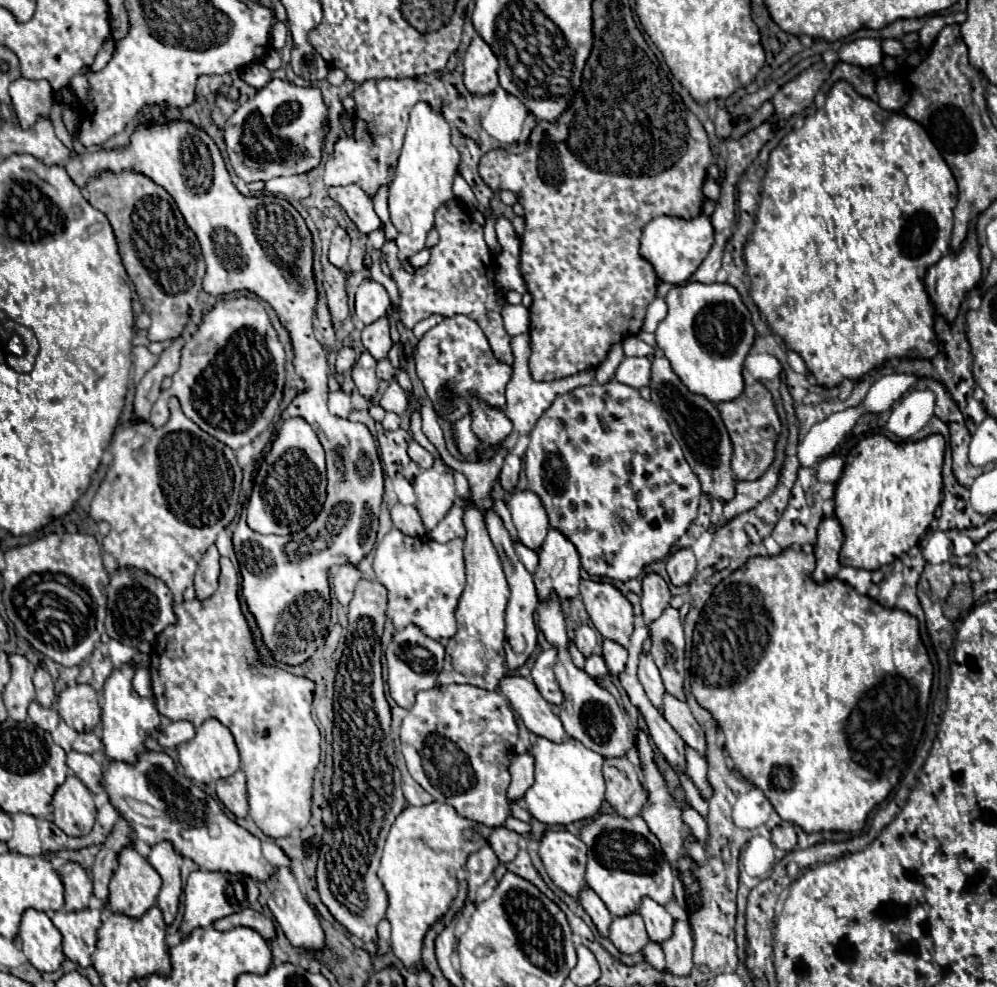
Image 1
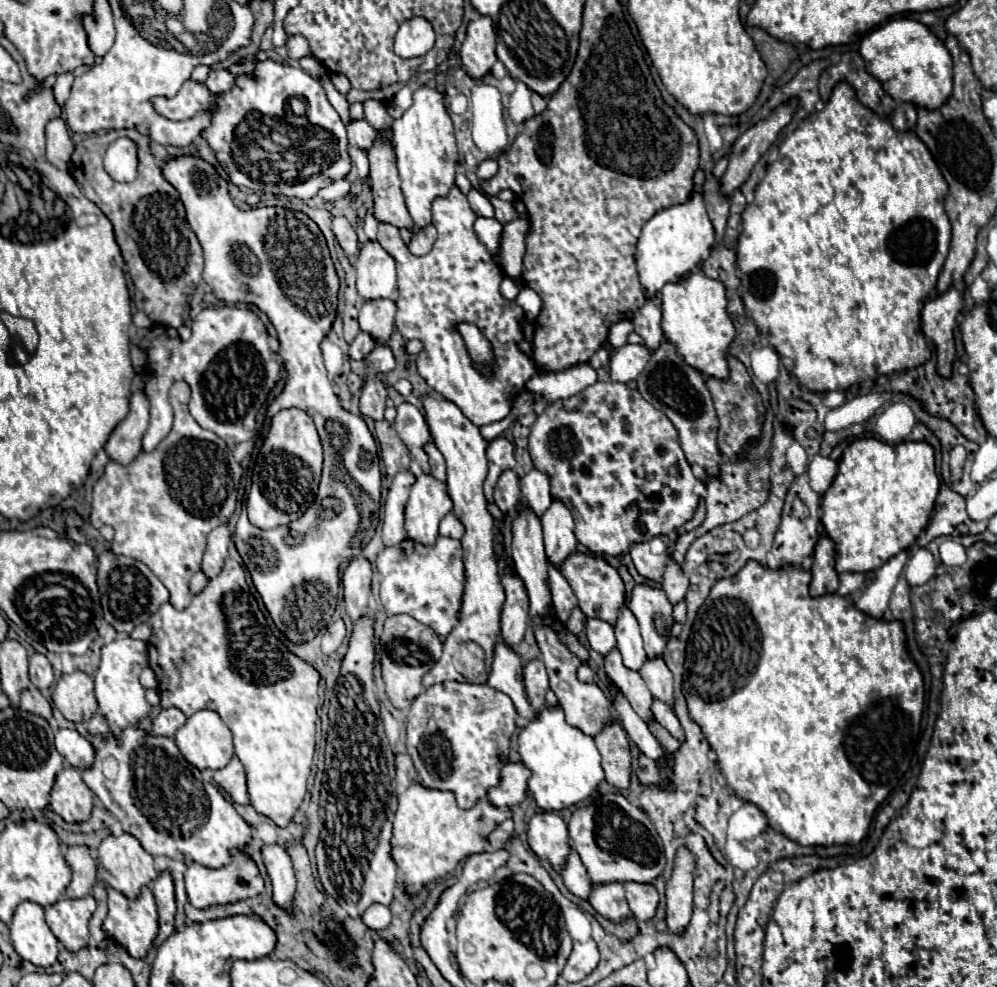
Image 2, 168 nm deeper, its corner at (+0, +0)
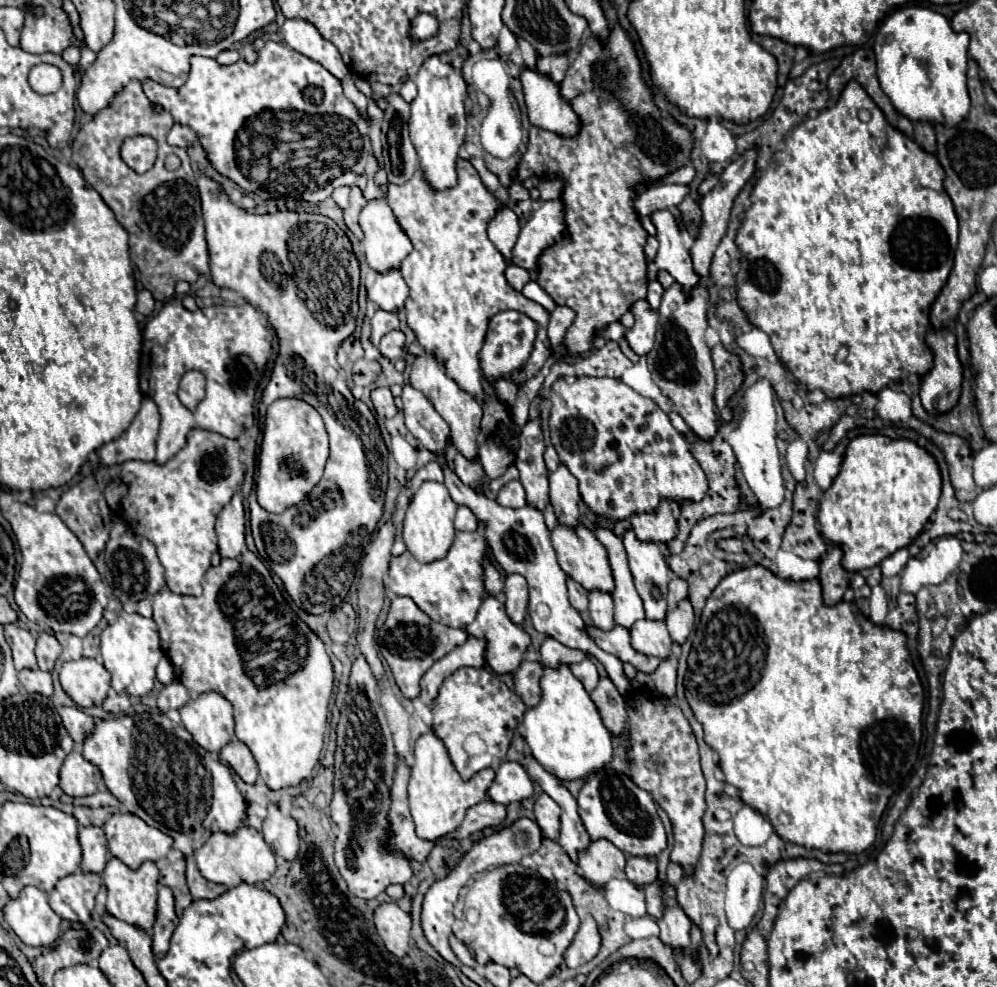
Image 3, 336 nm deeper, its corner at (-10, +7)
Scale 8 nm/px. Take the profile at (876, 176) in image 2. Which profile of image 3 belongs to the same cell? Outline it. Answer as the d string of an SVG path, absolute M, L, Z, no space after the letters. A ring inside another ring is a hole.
M850 81L846 85L834 107L824 109L816 117L802 121L790 133L790 137L786 137L784 149L778 151L774 157L776 159L768 165L766 173L754 185L754 191L750 195L752 205L746 211L746 217L736 235L736 245L742 255L740 261L744 265L766 265L766 267L740 267L736 273L738 291L736 299L740 309L746 313L748 321L760 331L768 333L776 355L798 379L798 383L802 383L808 391L820 389L830 399L852 397L864 391L876 395L884 387L888 387L890 381L902 381L912 373L916 375L928 373L928 369L932 369L932 351L924 341L930 325L928 311L952 271L954 251L958 245L958 219L948 193L944 193L942 187L944 169L940 169L936 157L920 149L910 137L906 137L898 129L892 129L892 125L888 125L888 121L884 119L884 113L856 81ZM860 109L870 111L872 117L868 123L860 121L858 117Z

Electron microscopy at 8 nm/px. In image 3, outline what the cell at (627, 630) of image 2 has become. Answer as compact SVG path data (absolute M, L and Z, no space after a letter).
M594 523L594 535L608 551L608 559L610 559L610 567L612 567L612 575L614 575L614 585L616 585L612 591L614 621L618 625L630 629L634 625L634 621L638 621L640 617L646 617L646 615L644 615L640 595L636 593L634 583L632 583L632 573L628 569L628 559L624 553L622 539L616 537L610 529L602 527L600 523Z

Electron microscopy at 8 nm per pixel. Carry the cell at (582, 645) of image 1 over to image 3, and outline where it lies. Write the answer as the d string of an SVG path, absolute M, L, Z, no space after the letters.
M568 577L568 581L566 581L566 585L568 585L570 605L572 605L576 611L584 611L584 609L588 607L588 591L586 591L580 583L576 583L574 579L570 579L570 577Z

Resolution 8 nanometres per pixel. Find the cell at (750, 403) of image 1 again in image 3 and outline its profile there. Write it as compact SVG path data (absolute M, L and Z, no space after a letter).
M718 343L712 347L712 361L714 361L714 371L716 371L716 391L714 391L716 407L718 407L720 419L730 421L732 411L728 407L728 399L740 389L740 383L744 379L740 359Z

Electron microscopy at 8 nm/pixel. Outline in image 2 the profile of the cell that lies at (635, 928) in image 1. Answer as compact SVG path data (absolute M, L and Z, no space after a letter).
M604 884L604 886L594 886L590 904L596 908L598 914L608 918L614 924L622 924L632 916L630 906L626 902L626 892L622 884Z

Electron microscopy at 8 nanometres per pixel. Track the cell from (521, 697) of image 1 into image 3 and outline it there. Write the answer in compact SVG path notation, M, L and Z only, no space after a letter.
M484 595L482 605L478 609L478 615L476 615L474 623L470 623L466 627L466 631L470 635L474 635L476 639L484 639L486 641L486 663L498 675L514 673L518 669L518 665L522 663L522 657L524 657L526 647L530 645L530 637L524 633L524 629L510 621L510 617L504 611L502 601L496 599L496 597L492 597L492 595Z

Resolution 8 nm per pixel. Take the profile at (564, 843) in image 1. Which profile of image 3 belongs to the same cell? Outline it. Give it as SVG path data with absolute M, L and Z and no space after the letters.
M540 793L540 797L534 803L534 815L536 823L540 825L546 839L556 839L560 833L560 807L558 803L548 797L546 793Z

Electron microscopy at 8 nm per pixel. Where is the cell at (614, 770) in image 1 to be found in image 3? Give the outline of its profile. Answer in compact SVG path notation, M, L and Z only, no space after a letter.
M600 677L596 689L590 693L592 701L596 703L602 721L610 733L622 733L626 725L626 707L624 707L624 697L618 693L610 677Z

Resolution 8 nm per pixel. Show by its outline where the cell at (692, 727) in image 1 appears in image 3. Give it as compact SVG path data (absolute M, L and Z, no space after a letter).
M640 619L630 627L630 641L632 647L644 655L654 657L668 657L670 655L670 635L664 621L658 619Z

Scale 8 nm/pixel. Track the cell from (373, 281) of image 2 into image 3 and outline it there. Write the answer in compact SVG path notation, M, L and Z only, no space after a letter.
M386 197L372 199L360 211L360 227L364 231L366 261L374 271L400 267L400 261L412 251L410 237L394 217Z

